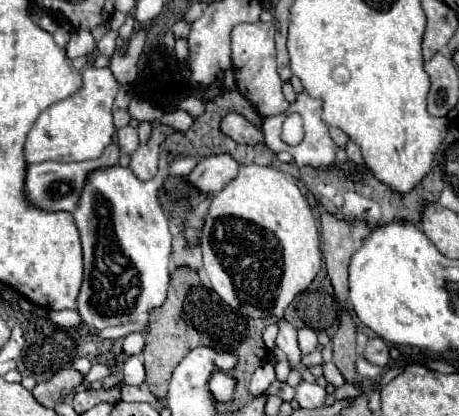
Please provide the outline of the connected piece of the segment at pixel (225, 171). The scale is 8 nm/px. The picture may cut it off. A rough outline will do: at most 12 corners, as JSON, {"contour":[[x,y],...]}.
{"contour":[[212,155],[182,179],[202,193],[220,191],[238,173],[230,155]]}

